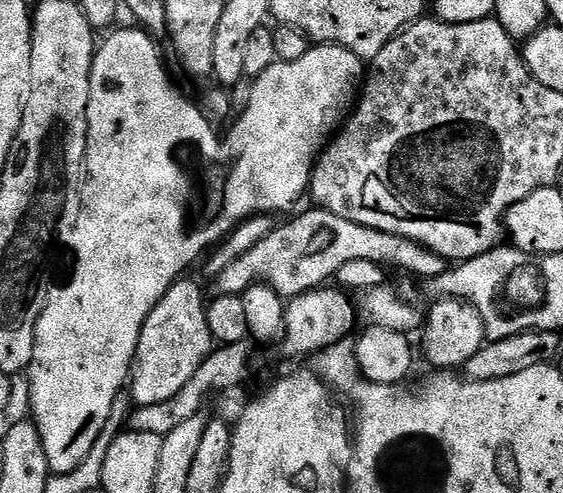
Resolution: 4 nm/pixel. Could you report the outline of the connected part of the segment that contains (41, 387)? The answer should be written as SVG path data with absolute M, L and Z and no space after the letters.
M140 27L121 28L110 31L105 41L100 41L99 47L93 54L93 69L89 75L91 90L89 91L89 109L87 110L87 146L85 147L85 185L81 188L81 209L77 212L77 221L73 224L73 233L69 236L69 244L73 247L73 256L77 265L73 268L73 277L69 284L57 288L45 297L45 309L39 314L35 326L33 339L33 357L27 369L29 376L29 404L33 407L32 423L37 425L39 438L43 442L43 450L47 454L49 471L54 476L71 474L76 467L91 454L95 440L100 431L107 425L107 418L111 415L111 408L115 403L116 395L130 383L132 360L135 358L136 347L139 346L140 332L148 315L156 304L167 294L173 283L182 279L185 272L213 243L224 241L230 235L225 228L205 228L209 224L209 216L213 212L189 212L189 204L193 204L193 184L189 184L189 172L177 164L177 160L185 160L185 152L177 152L181 148L181 132L201 132L201 120L197 120L202 111L196 103L185 108L169 88L174 84L171 76L165 73L165 64L161 61L161 52L157 49L158 41L150 33Z

